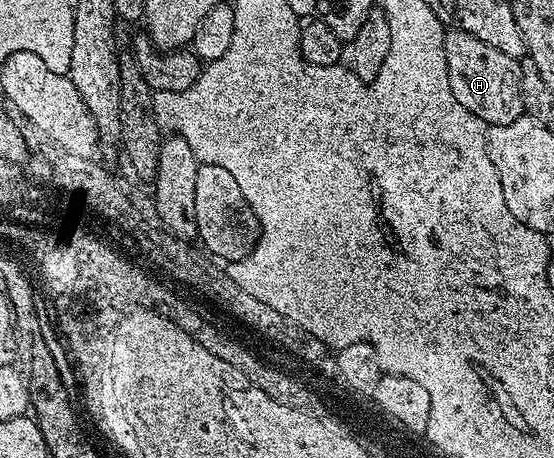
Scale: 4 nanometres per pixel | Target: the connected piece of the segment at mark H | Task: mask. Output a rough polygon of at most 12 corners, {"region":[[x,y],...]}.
{"region":[[472,34],[443,35],[450,92],[483,124],[524,115],[522,69]]}

